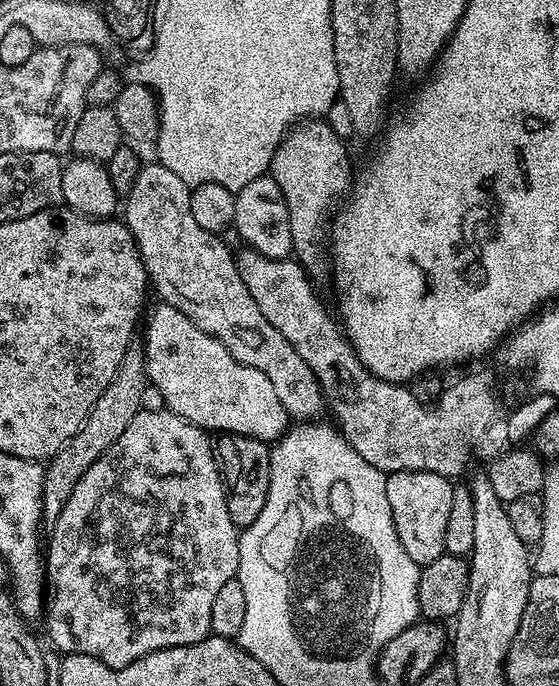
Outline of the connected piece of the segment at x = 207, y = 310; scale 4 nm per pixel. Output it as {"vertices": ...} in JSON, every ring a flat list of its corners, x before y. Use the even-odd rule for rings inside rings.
{"vertices":[[159,162,145,163,141,167,138,178,134,181,134,190,123,201,123,223,132,231,132,237,136,239,136,245,140,251,140,257,144,263,144,269,148,275,149,285,160,295,159,299,166,304,172,304,186,318,193,320,195,324,206,334,210,334,238,362,246,366,254,366,254,370,266,374,274,386,274,394,278,394,278,402,288,411,289,417,296,422,312,422,323,417,326,412,324,391,320,388,318,378,314,378,314,372,306,362,302,362,302,354,266,322,262,310,258,310,258,302,246,290,246,282,242,282,242,274,238,274,236,256,226,245,220,241,221,237,210,230,204,230,194,222,190,212,190,186,174,174,174,170,166,170,166,166]]}

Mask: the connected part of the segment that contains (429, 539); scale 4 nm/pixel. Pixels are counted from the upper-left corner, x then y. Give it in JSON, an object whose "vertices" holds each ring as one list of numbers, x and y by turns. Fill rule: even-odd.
{"vertices":[[437,472,387,473,386,499,390,502,390,514,394,514,394,526,406,554,414,562,425,566,445,553,446,522,450,518,453,481]]}

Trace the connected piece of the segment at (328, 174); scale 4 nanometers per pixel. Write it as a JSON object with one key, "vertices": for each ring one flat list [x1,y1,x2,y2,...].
{"vertices":[[312,118,293,127,278,146,270,169,272,180,278,182,278,190,282,190,286,198,292,252,312,278,326,272,330,217,345,199,354,179,354,167,348,161,347,146,340,141,339,134,324,122,323,119]]}

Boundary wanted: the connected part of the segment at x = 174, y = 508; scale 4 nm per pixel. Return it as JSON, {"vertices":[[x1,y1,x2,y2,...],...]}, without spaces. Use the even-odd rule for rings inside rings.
{"vertices":[[142,410,133,418,130,426,122,430,122,438,118,438,118,442,114,442,114,446,110,446,110,450,106,450,106,454,102,454,102,458,98,458,98,462,94,462,82,478,78,478,78,486,74,486,66,506,62,506,62,514,58,514,56,521,50,525,50,532,52,537,46,540,46,584,50,589,46,621,48,636,57,648,53,649,60,654,89,656,111,668,125,668,163,648,202,642,212,631,210,609,214,606,214,598,226,582,237,579,236,571,240,565,240,532,230,518,230,510,226,510,224,479,220,477,220,468,216,464,213,441,205,429,167,410]]}

